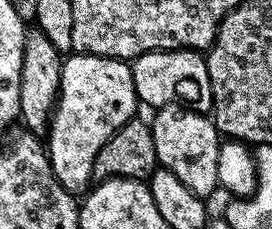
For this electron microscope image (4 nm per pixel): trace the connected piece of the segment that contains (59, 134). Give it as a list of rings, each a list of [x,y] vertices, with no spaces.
[[[83,53],[69,54],[62,65],[60,95],[56,99],[56,110],[52,112],[52,121],[46,132],[46,150],[53,177],[68,191],[87,192],[93,182],[92,170],[94,157],[98,157],[98,149],[102,149],[102,145],[110,141],[114,132],[122,129],[122,125],[126,125],[133,119],[137,114],[136,107],[138,108],[138,100],[134,89],[132,68],[125,60]]]

